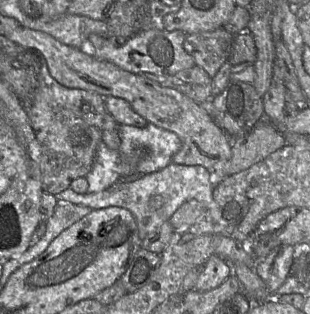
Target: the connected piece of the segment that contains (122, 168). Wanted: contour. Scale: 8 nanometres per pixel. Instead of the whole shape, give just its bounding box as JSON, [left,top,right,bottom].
[85,123,181,193]

